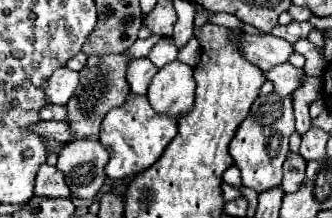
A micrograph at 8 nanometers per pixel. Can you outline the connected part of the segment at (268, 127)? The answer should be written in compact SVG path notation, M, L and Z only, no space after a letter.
M276 93L260 95L248 117L238 127L232 143L230 143L230 155L234 159L234 165L242 173L242 185L254 189L256 193L262 193L266 189L278 187L282 181L282 163L288 153L288 137L294 131L294 113L292 113L292 97L280 99Z

